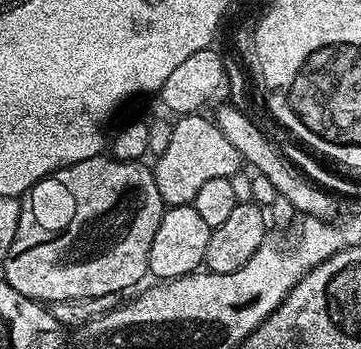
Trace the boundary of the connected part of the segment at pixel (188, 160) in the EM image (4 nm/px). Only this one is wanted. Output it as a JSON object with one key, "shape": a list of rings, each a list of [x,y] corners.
{"shape":[[[199,112],[182,115],[172,125],[165,152],[161,152],[154,159],[157,192],[161,192],[168,207],[192,205],[197,191],[208,180],[231,179],[234,174],[240,173],[244,165],[243,157],[237,152],[237,148],[233,148],[233,144],[229,144],[229,140],[221,136],[221,128],[217,128],[210,117],[202,116]]]}

